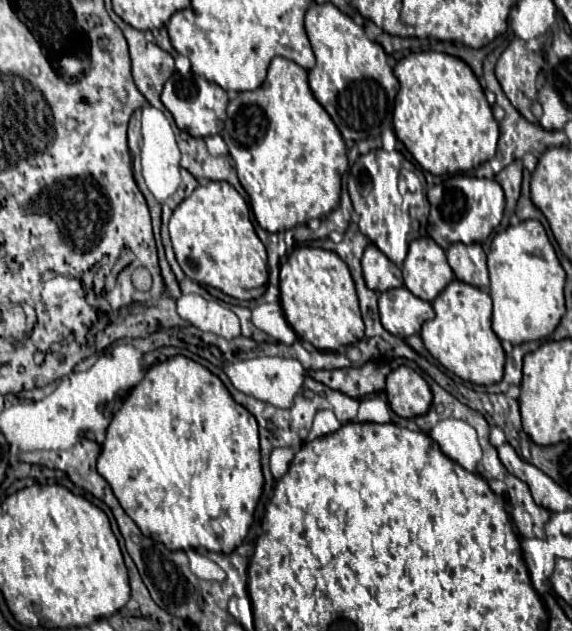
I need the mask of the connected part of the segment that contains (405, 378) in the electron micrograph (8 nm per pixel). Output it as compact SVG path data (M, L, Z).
M398 367L386 379L386 397L398 417L420 417L430 411L432 393L420 373L410 367Z

